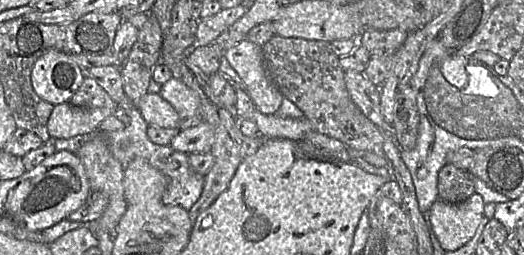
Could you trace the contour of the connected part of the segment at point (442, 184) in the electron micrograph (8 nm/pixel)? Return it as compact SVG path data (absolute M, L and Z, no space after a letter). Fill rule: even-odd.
M446 163L438 173L438 197L451 203L459 204L475 193L473 177L466 170Z

